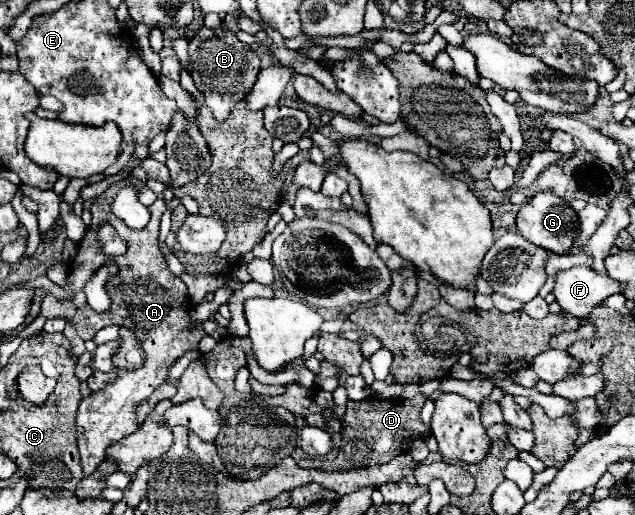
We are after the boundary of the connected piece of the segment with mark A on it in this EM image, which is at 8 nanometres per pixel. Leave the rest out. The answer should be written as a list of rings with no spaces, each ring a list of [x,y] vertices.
[[[124,178],[124,180],[120,180],[120,182],[114,182],[114,184],[112,184],[110,188],[106,188],[100,196],[94,198],[92,208],[90,208],[90,212],[92,212],[92,224],[90,224],[86,236],[84,236],[82,242],[80,242],[78,256],[74,258],[74,262],[72,262],[72,266],[70,266],[68,286],[64,288],[64,290],[68,292],[68,296],[72,296],[74,290],[82,290],[82,288],[84,288],[84,282],[94,274],[94,270],[98,270],[102,264],[106,264],[106,262],[110,260],[108,256],[104,256],[104,254],[100,252],[100,246],[98,246],[98,240],[96,240],[96,230],[98,230],[98,226],[104,224],[104,222],[110,222],[110,224],[116,228],[116,232],[128,242],[128,254],[126,254],[126,256],[114,258],[114,262],[118,264],[120,272],[118,272],[118,276],[110,278],[110,282],[108,282],[108,286],[106,286],[106,288],[108,288],[108,294],[110,294],[110,298],[112,298],[112,308],[106,310],[106,312],[102,312],[102,314],[98,314],[98,312],[94,312],[90,306],[86,306],[86,308],[76,308],[76,306],[72,304],[72,300],[60,302],[60,300],[56,300],[54,296],[46,296],[44,302],[42,302],[42,314],[44,314],[44,318],[48,318],[48,320],[50,320],[50,318],[64,318],[66,322],[70,322],[70,324],[76,328],[76,332],[78,332],[78,336],[80,336],[82,340],[90,340],[98,330],[102,330],[102,328],[108,326],[108,324],[118,324],[118,326],[130,328],[130,330],[136,334],[136,338],[140,340],[140,344],[142,344],[142,348],[144,348],[144,352],[146,352],[146,362],[144,362],[142,368],[138,368],[138,370],[120,370],[120,368],[116,368],[118,378],[116,378],[114,382],[110,382],[104,390],[94,392],[94,394],[90,394],[88,398],[84,398],[84,400],[80,402],[78,416],[76,416],[76,430],[78,430],[76,444],[78,444],[78,450],[80,450],[80,464],[82,464],[84,476],[90,476],[90,474],[102,464],[102,460],[106,458],[106,448],[108,448],[108,446],[112,446],[116,440],[122,440],[124,436],[128,436],[128,434],[132,434],[132,432],[136,430],[136,406],[138,406],[142,400],[146,400],[146,398],[166,380],[168,368],[170,368],[178,358],[182,358],[188,350],[198,348],[198,342],[206,336],[206,332],[202,330],[202,324],[196,324],[194,328],[188,328],[188,324],[190,324],[190,306],[192,306],[192,304],[190,304],[190,296],[188,296],[188,290],[186,290],[186,286],[168,270],[168,264],[166,264],[166,260],[164,260],[164,256],[162,256],[162,252],[160,252],[160,246],[158,246],[160,218],[162,218],[162,214],[164,214],[164,210],[166,210],[164,200],[158,198],[158,200],[150,206],[150,222],[148,222],[148,226],[142,228],[142,230],[128,228],[120,218],[114,216],[114,212],[112,212],[112,208],[110,208],[110,198],[112,198],[112,202],[114,202],[118,190],[130,186],[130,182],[134,182],[134,188],[138,188],[138,180],[134,180],[134,178]]]

